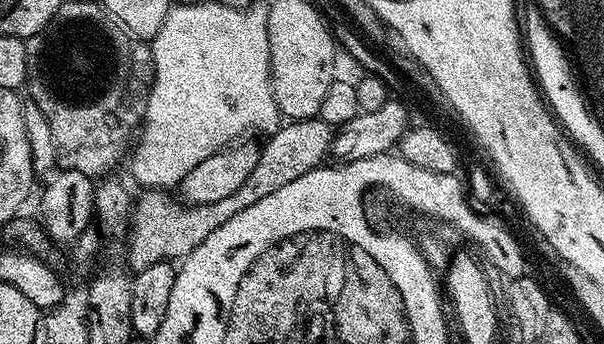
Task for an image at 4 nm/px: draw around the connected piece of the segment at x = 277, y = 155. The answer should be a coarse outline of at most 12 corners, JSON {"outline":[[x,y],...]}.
{"outline":[[334,125],[278,127],[247,182],[186,206],[142,191],[129,221],[134,273],[180,261],[267,194],[326,163]]}

